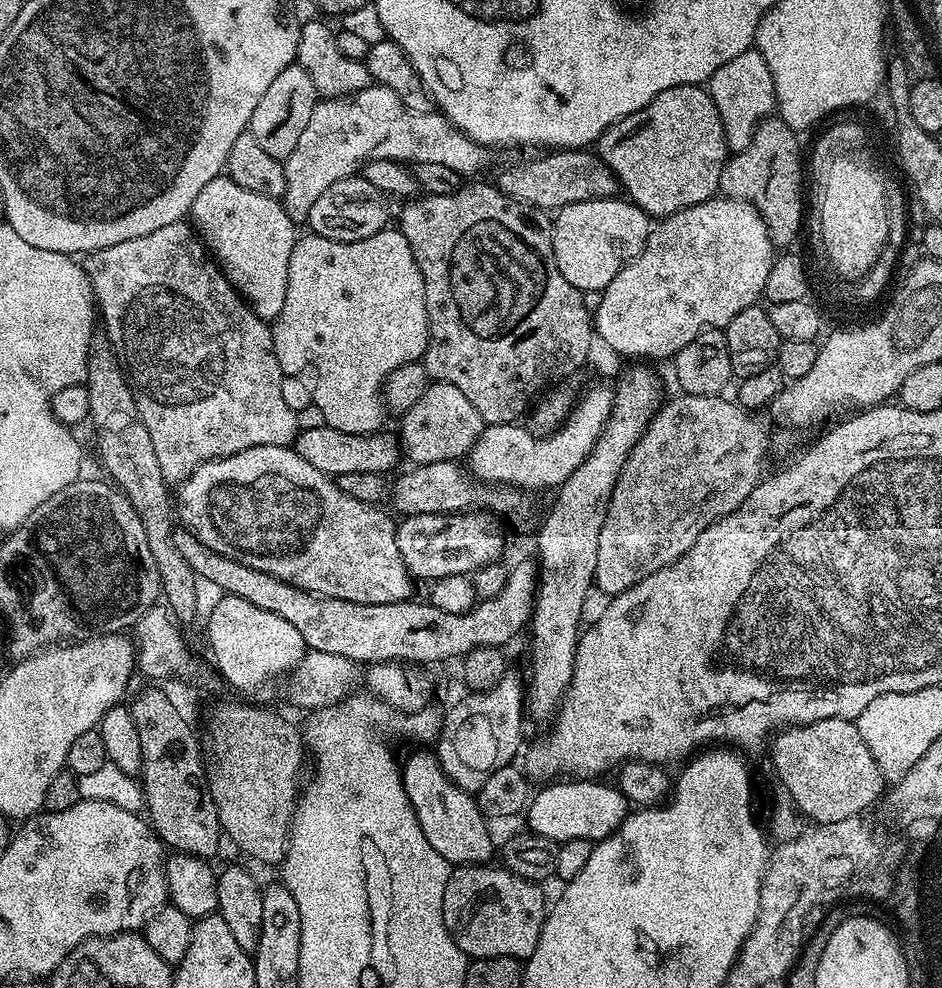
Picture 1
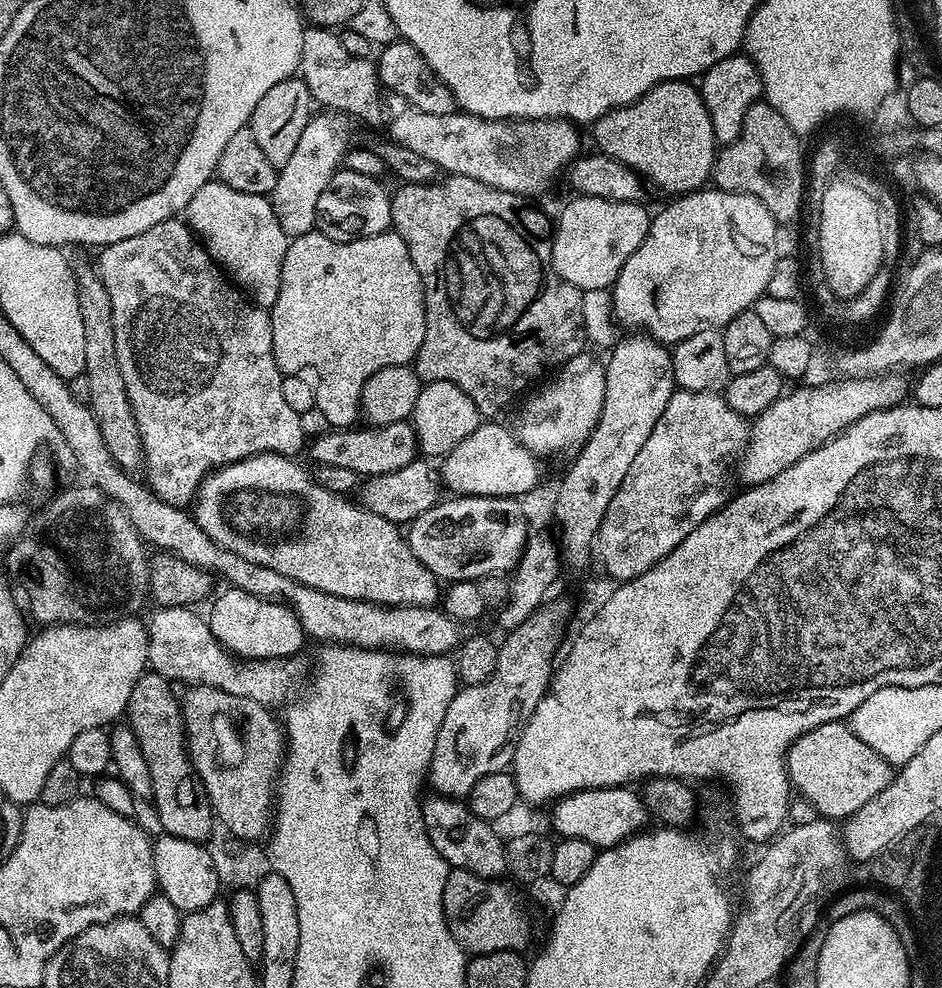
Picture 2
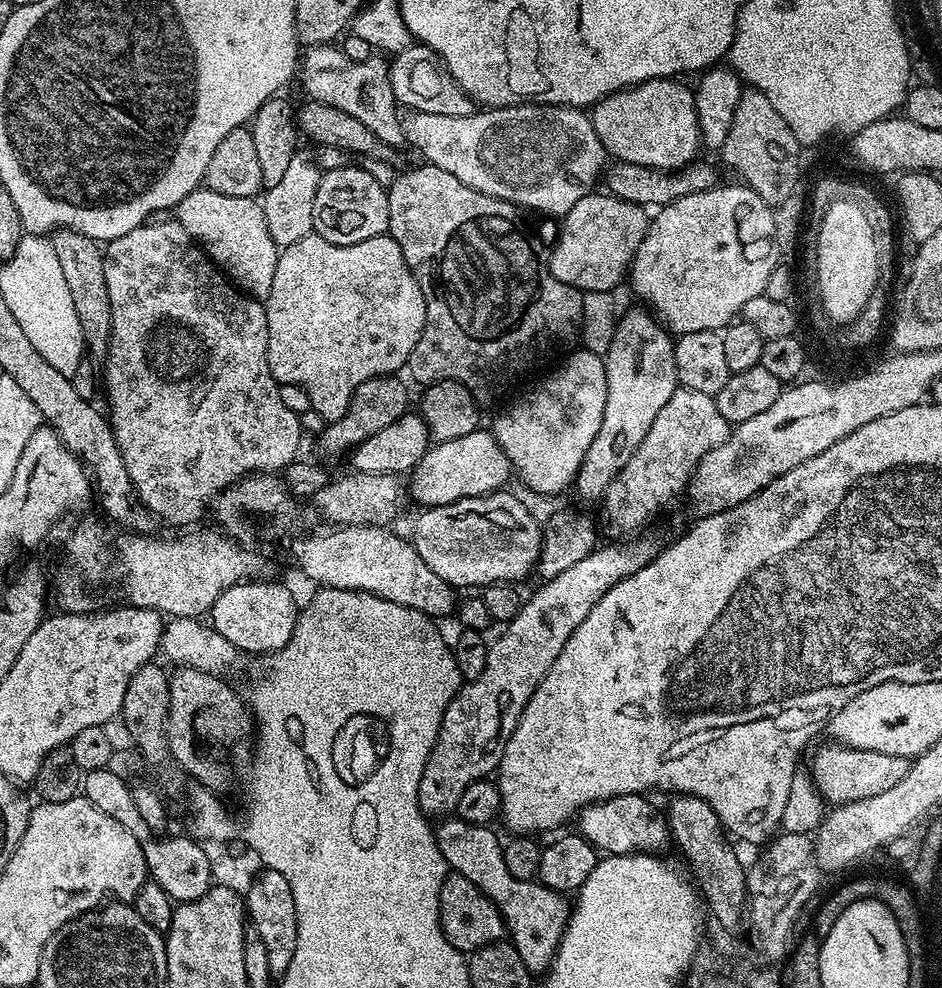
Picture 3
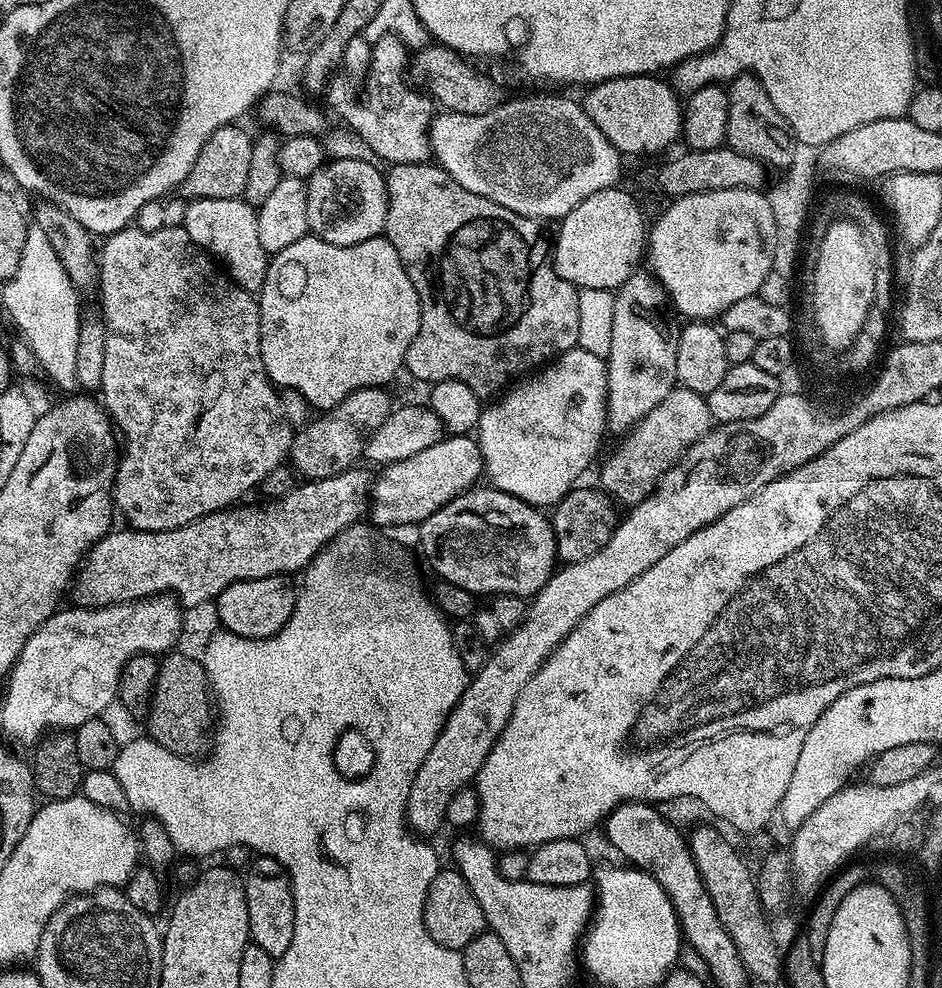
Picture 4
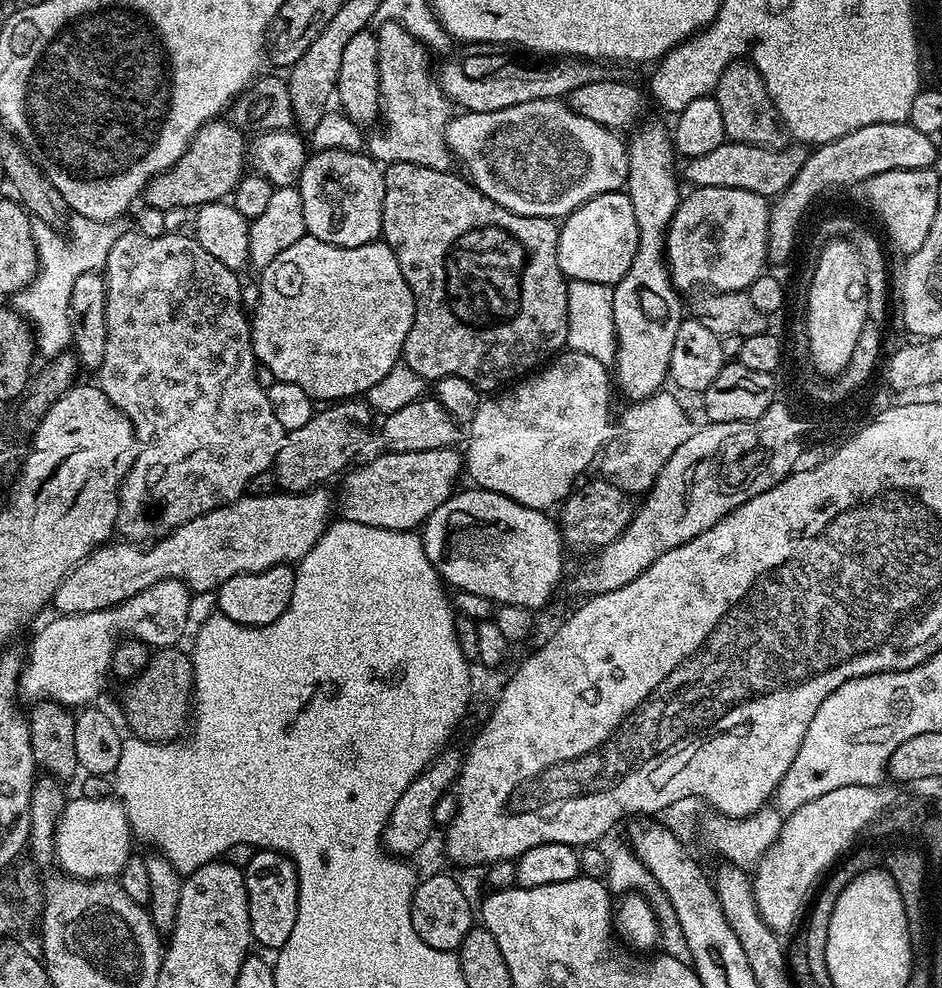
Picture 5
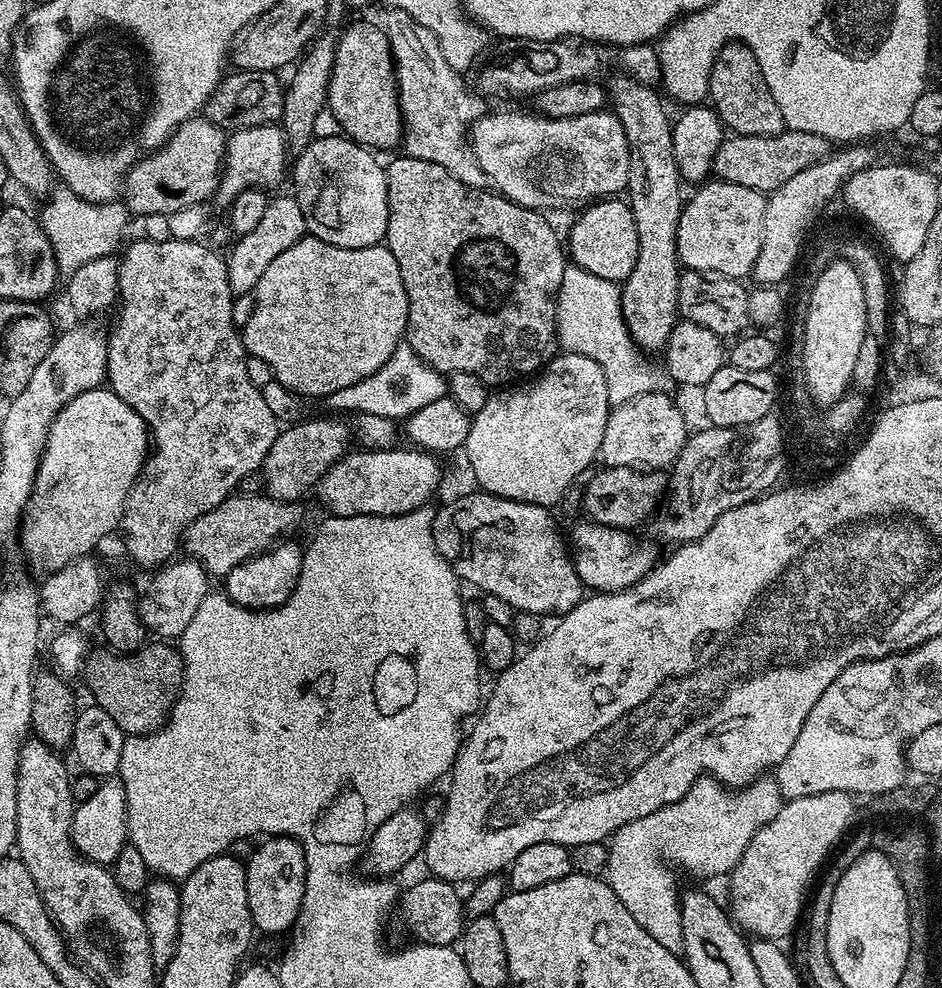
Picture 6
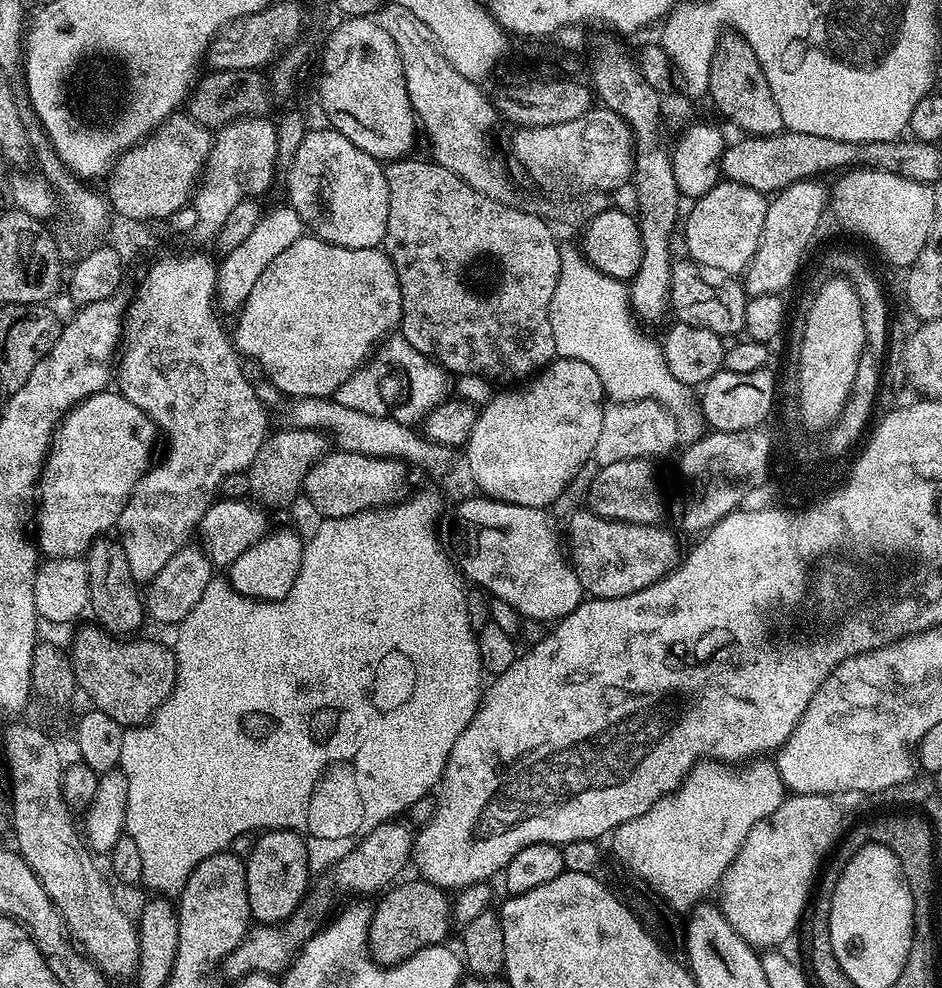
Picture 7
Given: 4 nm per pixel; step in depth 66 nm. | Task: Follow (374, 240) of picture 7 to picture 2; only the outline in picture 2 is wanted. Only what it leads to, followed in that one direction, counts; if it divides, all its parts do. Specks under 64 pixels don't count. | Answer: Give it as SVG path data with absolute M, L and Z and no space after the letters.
M338 170L330 178L322 198L316 207L316 228L338 242L350 242L358 238L370 238L379 232L389 231L392 222L392 202L389 189L384 189L381 181L374 177L364 177L349 170Z

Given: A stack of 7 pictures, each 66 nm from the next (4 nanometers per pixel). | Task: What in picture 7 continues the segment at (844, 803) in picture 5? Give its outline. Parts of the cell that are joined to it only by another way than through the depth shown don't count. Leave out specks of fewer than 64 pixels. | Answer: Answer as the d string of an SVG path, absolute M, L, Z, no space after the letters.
M789 795L774 814L762 818L746 834L738 854L722 874L718 885L720 913L753 948L772 950L780 946L795 930L800 915L805 915L820 863L842 824L842 820L832 820L835 805L828 807L826 795Z

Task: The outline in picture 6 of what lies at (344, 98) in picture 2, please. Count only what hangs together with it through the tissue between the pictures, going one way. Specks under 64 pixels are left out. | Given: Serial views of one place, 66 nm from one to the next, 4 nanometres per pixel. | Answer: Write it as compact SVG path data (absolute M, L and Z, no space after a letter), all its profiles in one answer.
M388 8L385 11L382 27L386 38L390 42L392 61L396 63L396 88L400 92L400 111L404 114L404 139L402 141L402 152L405 156L422 158L426 162L434 162L442 166L454 178L458 178L466 186L483 189L486 184L486 177L482 166L478 162L475 152L472 151L470 133L473 124L483 118L486 114L485 97L477 94L471 87L464 85L465 77L455 72L446 62L442 50L438 46L438 38L426 30L406 10Z

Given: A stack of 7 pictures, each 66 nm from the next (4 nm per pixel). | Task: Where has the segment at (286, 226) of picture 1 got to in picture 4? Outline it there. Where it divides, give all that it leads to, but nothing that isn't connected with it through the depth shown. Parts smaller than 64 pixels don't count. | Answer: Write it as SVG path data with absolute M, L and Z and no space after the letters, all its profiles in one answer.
M243 198L189 199L187 203L188 209L182 220L186 234L190 234L193 242L212 257L229 280L242 290L259 293L266 278L270 253L262 250L262 241L258 239L257 209Z

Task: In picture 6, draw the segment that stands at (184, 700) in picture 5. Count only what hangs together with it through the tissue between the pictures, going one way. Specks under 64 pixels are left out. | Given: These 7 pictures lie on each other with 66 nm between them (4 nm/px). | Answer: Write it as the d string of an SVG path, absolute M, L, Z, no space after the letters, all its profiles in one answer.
M168 642L156 643L160 644L149 643L136 652L124 655L111 650L96 652L93 656L91 653L82 669L82 676L88 679L88 688L96 699L93 700L95 707L106 710L106 714L110 714L110 718L114 718L114 722L118 722L118 726L122 726L122 730L128 736L150 736L160 731L168 719L169 712L172 711L173 704L176 703L177 696L180 695L180 687L184 681L184 660L180 657L180 649L173 645L171 648L168 645L171 643Z

